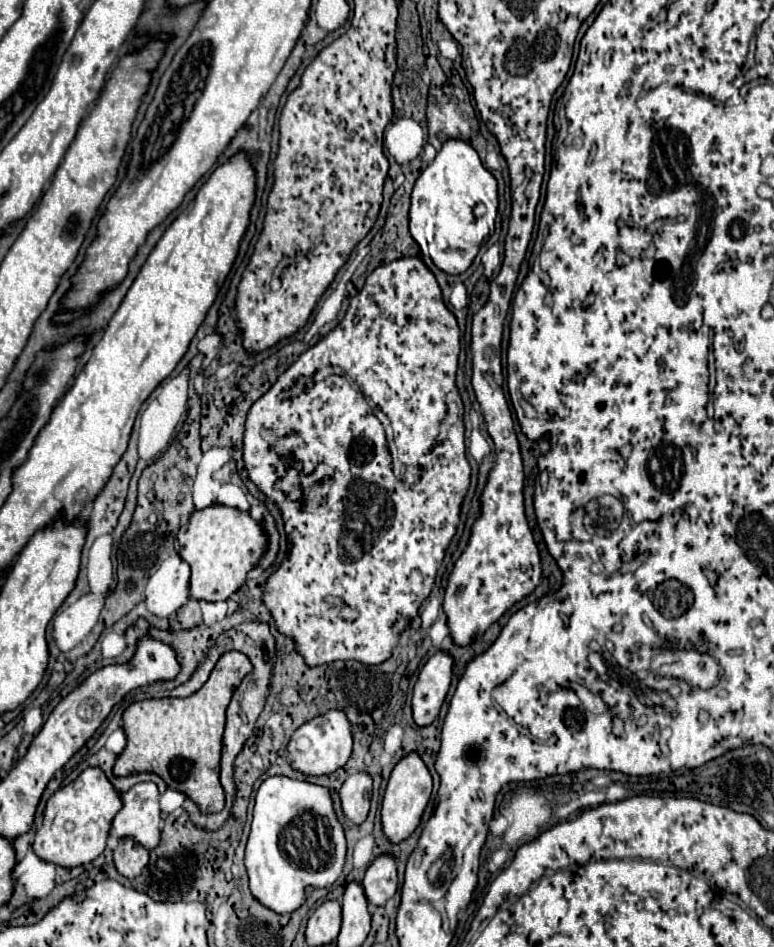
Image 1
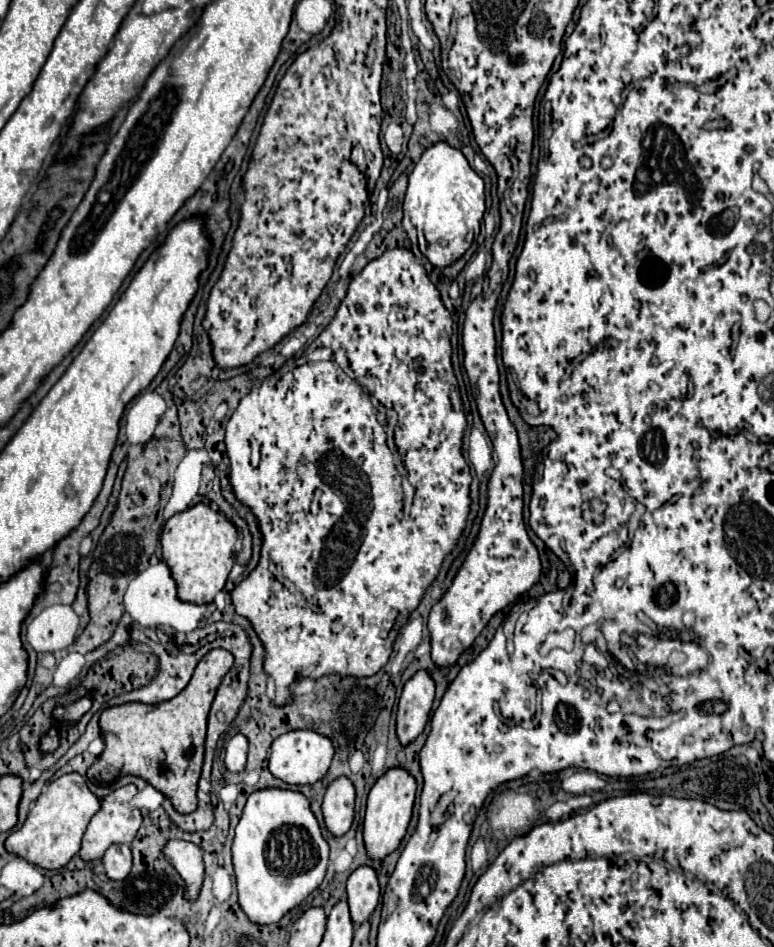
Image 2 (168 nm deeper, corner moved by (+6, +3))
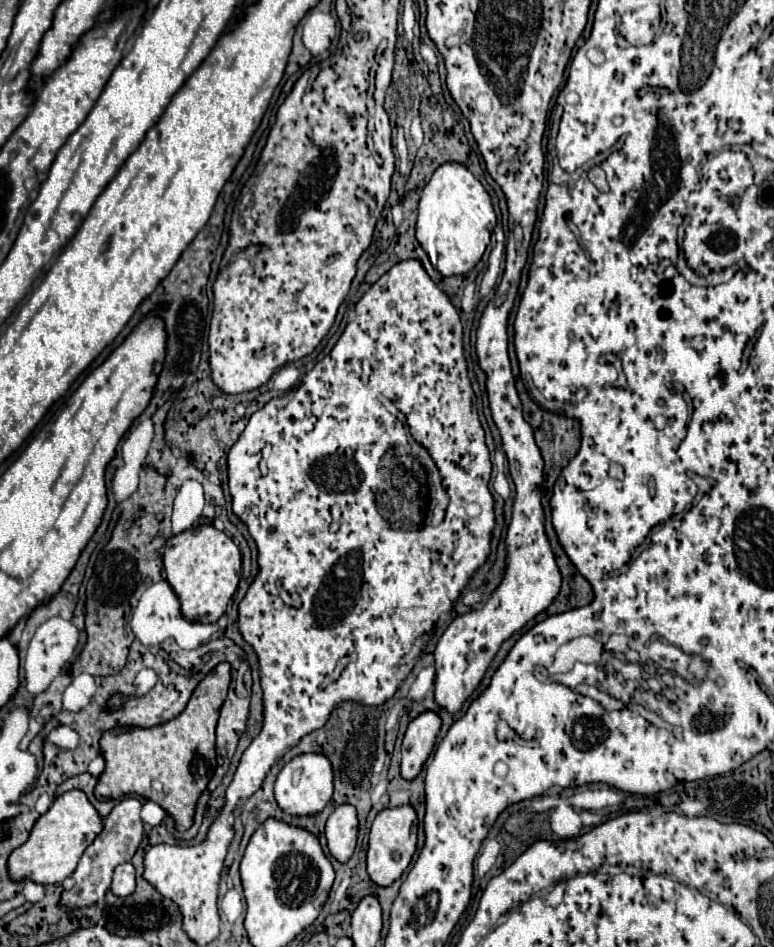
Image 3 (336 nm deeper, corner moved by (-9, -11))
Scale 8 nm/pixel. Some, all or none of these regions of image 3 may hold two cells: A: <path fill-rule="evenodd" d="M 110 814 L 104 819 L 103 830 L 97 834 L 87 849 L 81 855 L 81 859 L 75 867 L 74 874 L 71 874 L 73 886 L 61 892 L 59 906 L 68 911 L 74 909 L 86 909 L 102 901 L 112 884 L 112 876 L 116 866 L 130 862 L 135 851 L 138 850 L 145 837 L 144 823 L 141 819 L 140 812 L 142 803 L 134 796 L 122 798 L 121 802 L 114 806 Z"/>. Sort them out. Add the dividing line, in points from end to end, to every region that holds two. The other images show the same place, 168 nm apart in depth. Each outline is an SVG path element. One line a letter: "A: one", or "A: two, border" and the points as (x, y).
A: one

